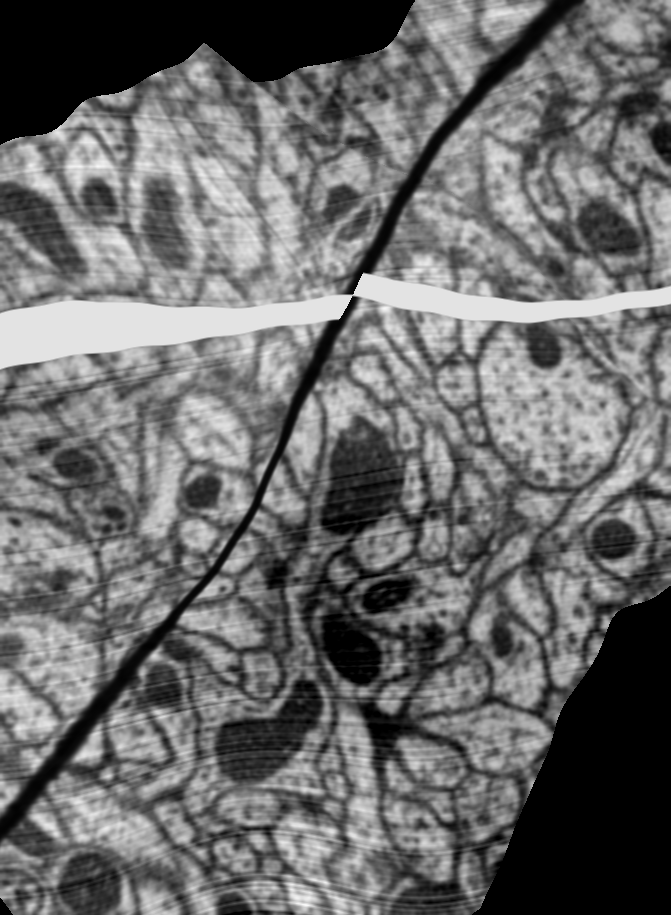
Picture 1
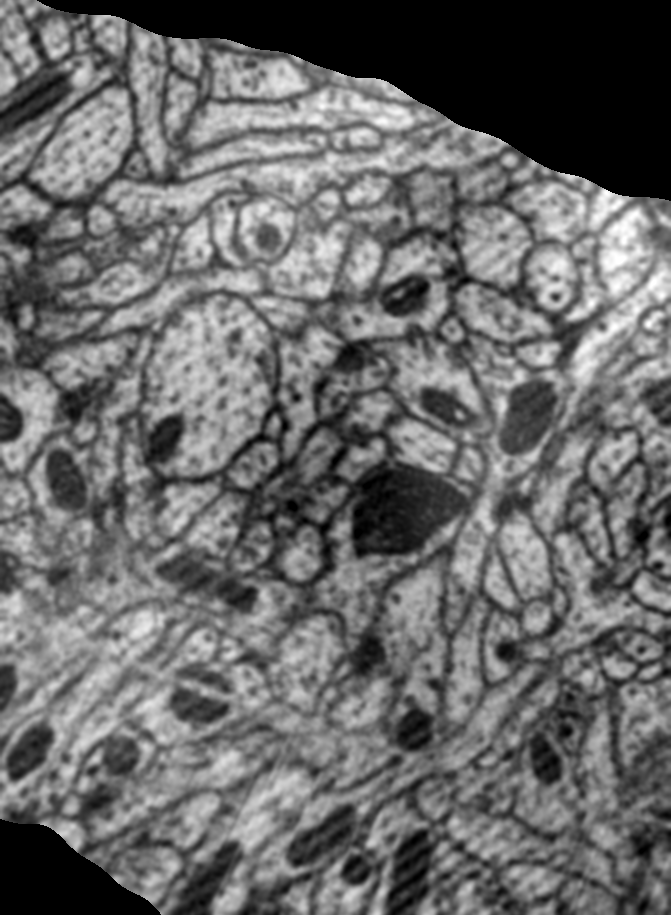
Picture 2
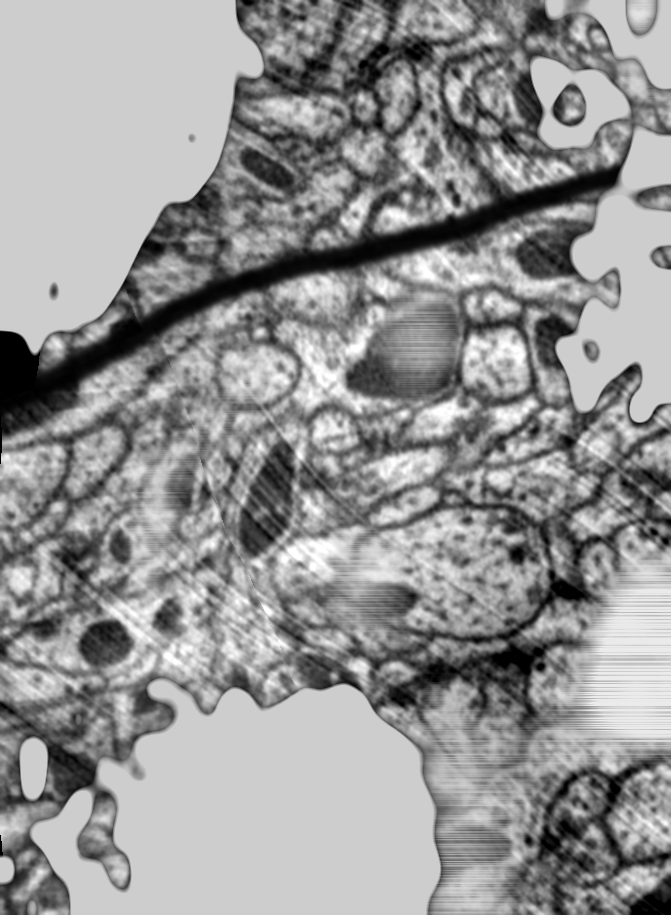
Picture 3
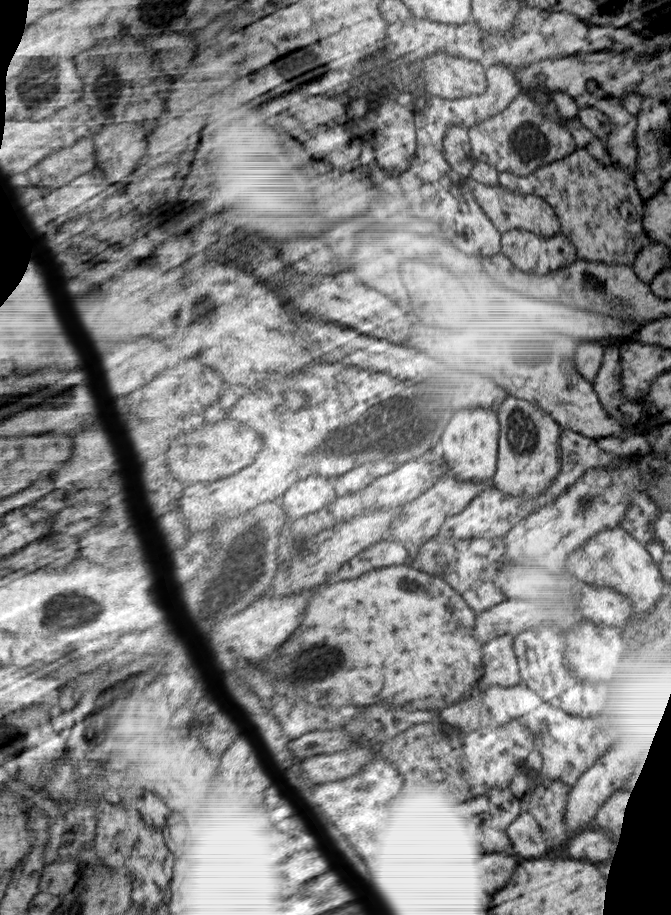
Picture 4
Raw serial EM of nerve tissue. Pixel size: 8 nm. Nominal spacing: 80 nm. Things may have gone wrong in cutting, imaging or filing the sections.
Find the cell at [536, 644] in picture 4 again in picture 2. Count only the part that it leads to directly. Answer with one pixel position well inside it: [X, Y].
[225, 207]

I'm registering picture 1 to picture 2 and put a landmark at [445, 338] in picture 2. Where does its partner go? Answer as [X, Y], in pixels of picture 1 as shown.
[450, 635]

